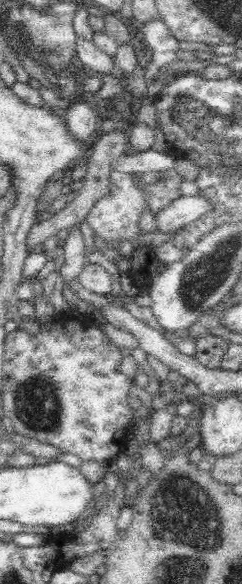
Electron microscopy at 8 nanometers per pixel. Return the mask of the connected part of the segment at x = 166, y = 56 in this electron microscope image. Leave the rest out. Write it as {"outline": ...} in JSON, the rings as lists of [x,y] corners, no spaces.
{"outline":[[[152,19],[146,24],[140,24],[140,36],[146,41],[152,53],[152,58],[145,68],[144,77],[151,80],[164,66],[176,60],[179,42],[163,19]]]}

